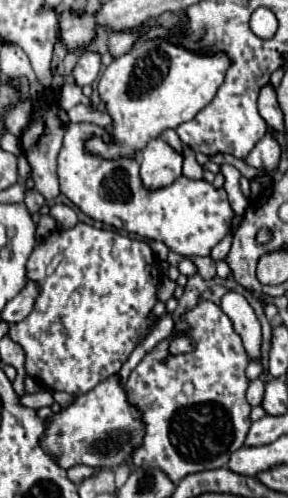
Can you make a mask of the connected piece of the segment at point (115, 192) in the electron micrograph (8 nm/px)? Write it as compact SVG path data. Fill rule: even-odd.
M69 124L57 158L61 192L83 214L119 230L159 240L181 256L207 256L211 248L225 238L233 218L233 208L223 188L215 188L207 180L179 176L171 186L149 190L141 182L139 162L135 158L109 160L99 154L91 154L85 148L85 142L93 136L99 136L105 144L113 142L111 130L97 124Z

